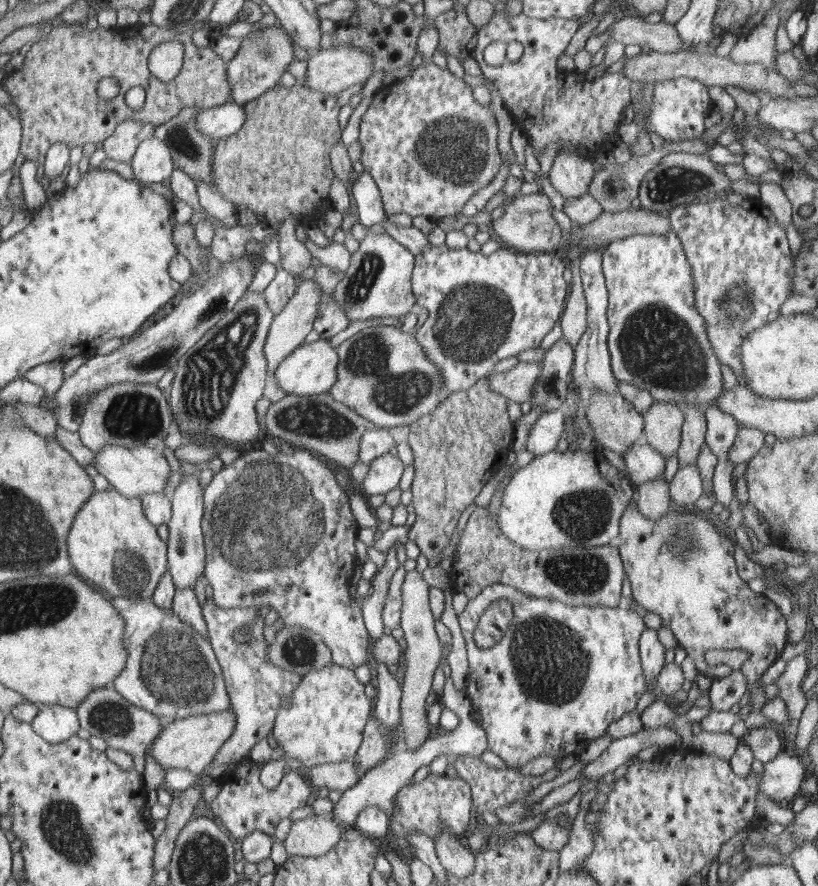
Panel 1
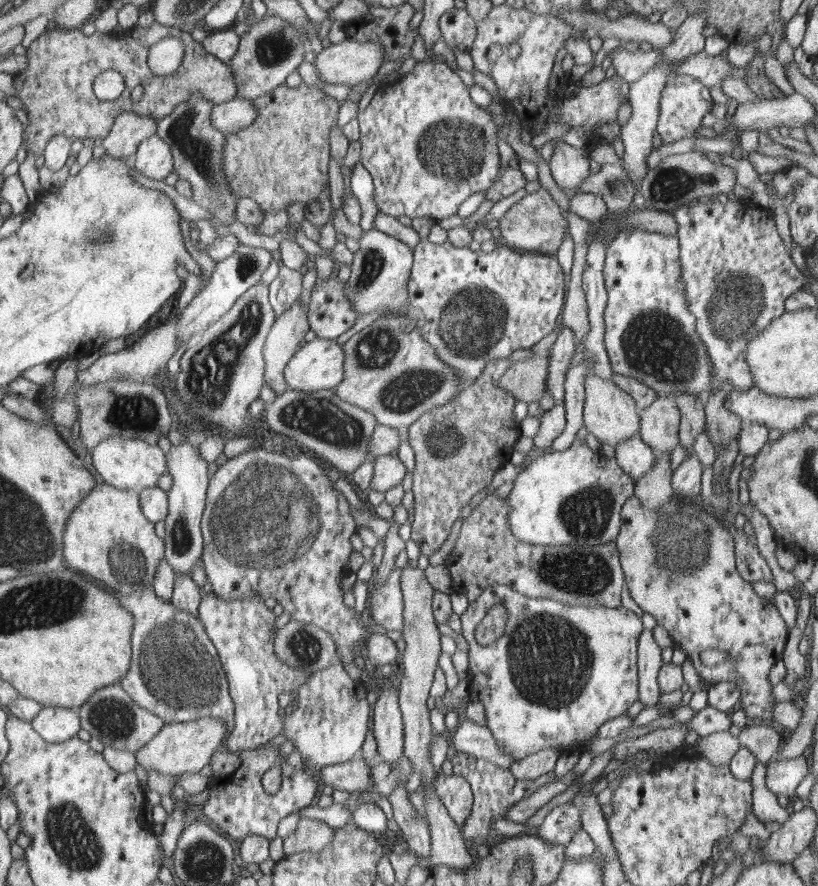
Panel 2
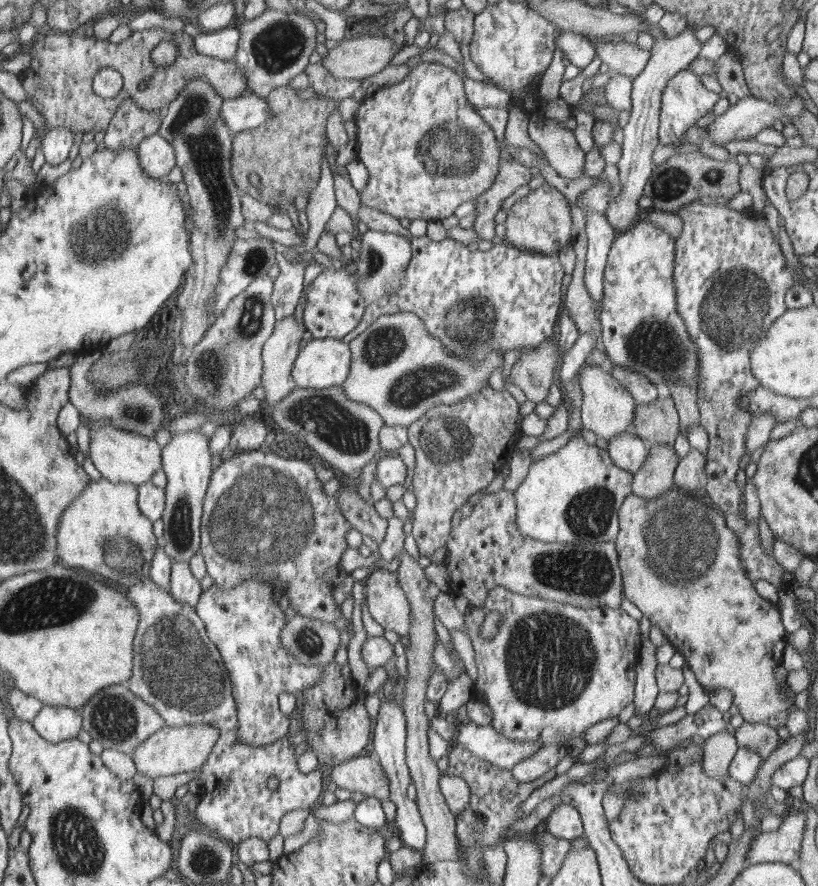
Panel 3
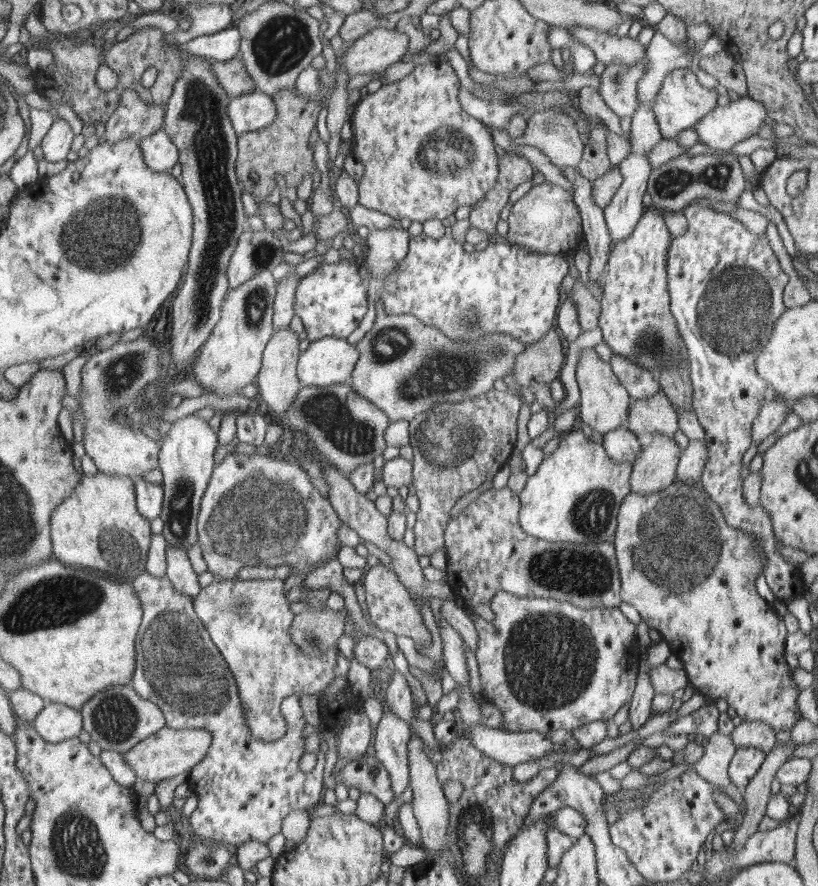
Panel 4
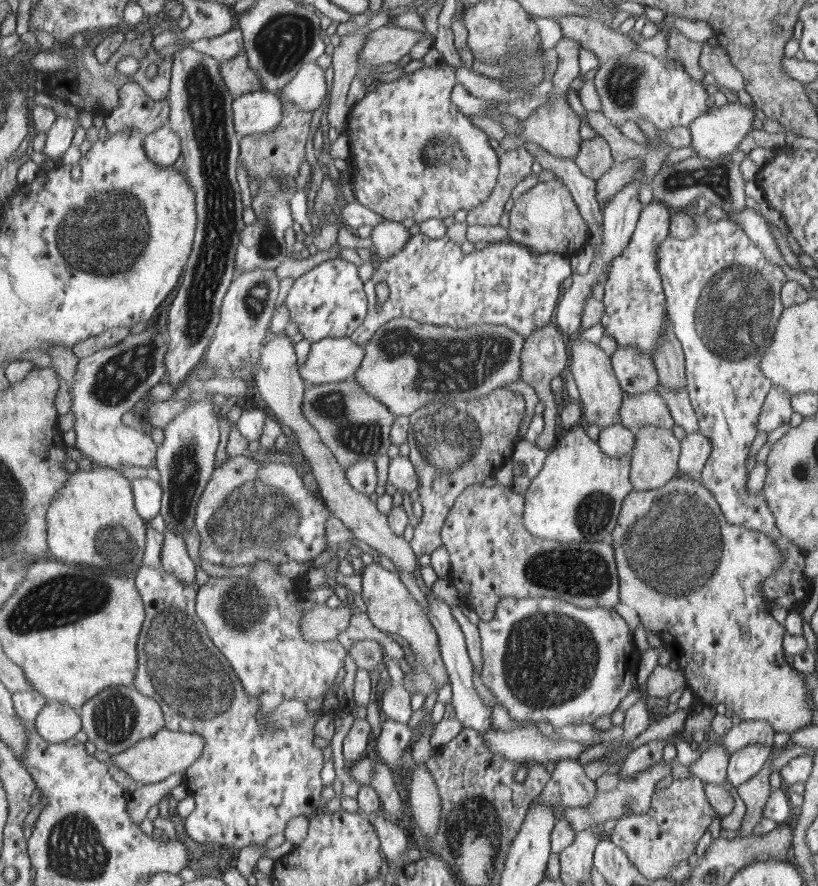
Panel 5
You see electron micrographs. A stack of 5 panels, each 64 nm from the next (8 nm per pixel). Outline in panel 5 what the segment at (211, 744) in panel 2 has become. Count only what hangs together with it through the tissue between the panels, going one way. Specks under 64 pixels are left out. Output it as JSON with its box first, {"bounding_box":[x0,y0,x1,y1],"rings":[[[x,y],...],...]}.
{"bounding_box":[110,728,206,785],"rings":[[[164,728],[164,731],[160,731],[148,739],[140,740],[127,751],[110,756],[110,764],[120,767],[132,780],[136,780],[142,785],[154,784],[168,779],[170,776],[186,772],[188,767],[200,759],[205,747],[206,741],[200,734],[171,731]]]}

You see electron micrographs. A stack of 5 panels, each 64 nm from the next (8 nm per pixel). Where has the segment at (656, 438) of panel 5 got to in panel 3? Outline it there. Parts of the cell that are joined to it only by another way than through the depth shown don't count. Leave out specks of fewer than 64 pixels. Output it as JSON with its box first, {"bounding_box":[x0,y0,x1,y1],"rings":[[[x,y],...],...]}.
{"bounding_box":[631,444,679,500],"rings":[[[649,444],[647,462],[634,475],[631,487],[646,500],[662,498],[674,489],[675,468],[679,457],[670,444]]]}

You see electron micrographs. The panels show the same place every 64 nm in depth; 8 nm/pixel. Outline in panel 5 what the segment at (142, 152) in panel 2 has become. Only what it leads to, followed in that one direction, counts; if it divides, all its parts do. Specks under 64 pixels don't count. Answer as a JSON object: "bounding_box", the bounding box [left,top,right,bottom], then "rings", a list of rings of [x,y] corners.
{"bounding_box":[144,122,181,166],"rings":[[[167,122],[158,130],[146,135],[144,147],[147,155],[159,166],[173,165],[180,156],[181,137]]]}

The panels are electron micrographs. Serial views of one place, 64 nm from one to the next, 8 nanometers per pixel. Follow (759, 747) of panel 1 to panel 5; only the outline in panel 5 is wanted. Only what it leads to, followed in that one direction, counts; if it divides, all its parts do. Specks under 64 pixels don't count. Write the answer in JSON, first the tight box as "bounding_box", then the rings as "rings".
{"bounding_box":[720,720,775,754],"rings":[[[764,720],[741,721],[724,736],[720,737],[720,744],[728,754],[749,745],[773,746],[775,731],[770,723]]]}

